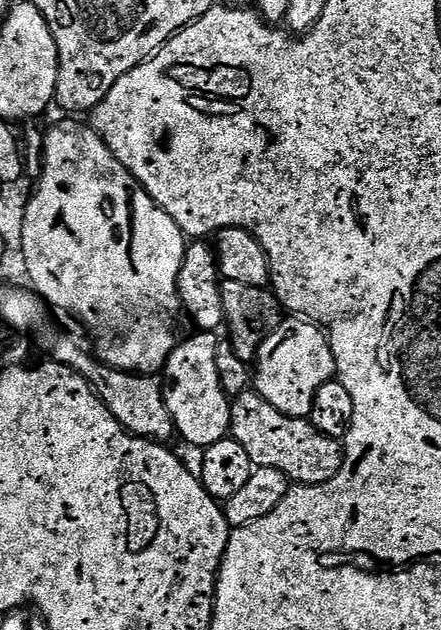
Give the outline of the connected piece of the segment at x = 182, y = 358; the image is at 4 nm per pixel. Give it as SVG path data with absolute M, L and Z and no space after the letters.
M193 333L190 339L182 338L163 368L165 404L178 436L182 435L193 447L204 449L215 445L230 434L230 396L225 394L219 381L219 365L215 365L218 336L213 333Z

